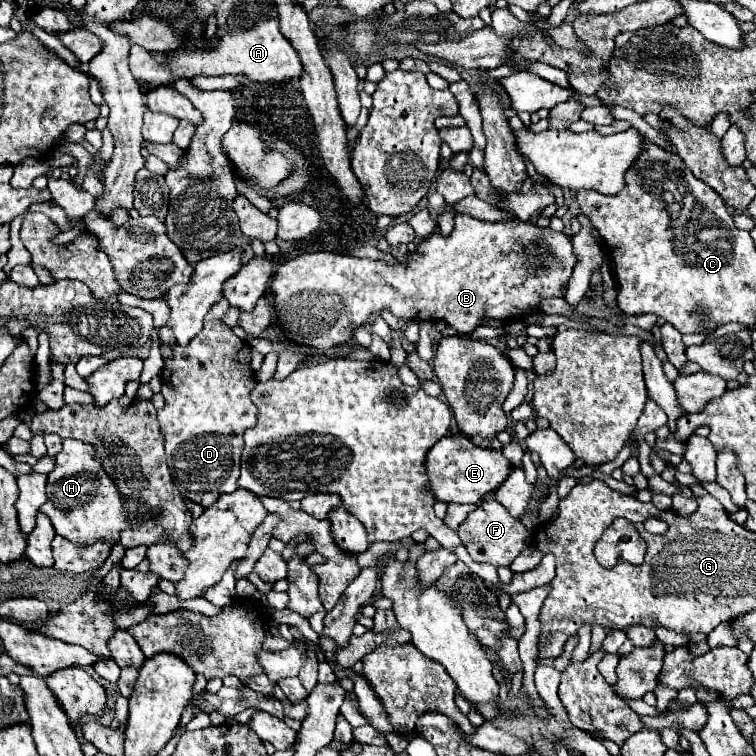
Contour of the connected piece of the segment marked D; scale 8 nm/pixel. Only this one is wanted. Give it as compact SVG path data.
M221 298L205 316L205 326L199 332L199 336L195 336L185 346L177 344L173 330L169 326L163 326L159 330L163 346L167 346L173 352L173 358L163 360L161 394L165 398L165 406L163 410L159 410L159 416L157 416L165 436L167 464L169 464L175 488L179 488L179 492L187 500L205 508L211 506L219 498L219 494L235 492L241 454L245 448L243 432L247 428L253 428L257 422L257 408L251 402L251 390L257 384L255 372L251 370L251 346L243 342L241 338L237 338L233 330L223 322L225 308L229 308L227 298Z

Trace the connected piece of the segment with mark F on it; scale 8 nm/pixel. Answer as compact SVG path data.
M485 500L475 512L467 516L467 520L459 526L457 534L475 562L485 562L495 568L511 566L511 562L521 554L521 550L531 542L531 532L497 500Z

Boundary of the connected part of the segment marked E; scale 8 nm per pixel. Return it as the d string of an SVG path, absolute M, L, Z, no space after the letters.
M445 436L427 452L425 470L429 478L427 490L433 494L435 500L447 504L473 504L479 502L487 492L503 484L503 480L511 472L511 464L501 452L483 450L465 436Z

